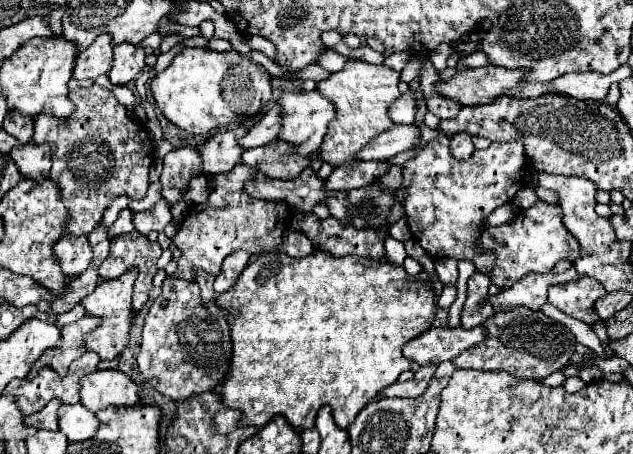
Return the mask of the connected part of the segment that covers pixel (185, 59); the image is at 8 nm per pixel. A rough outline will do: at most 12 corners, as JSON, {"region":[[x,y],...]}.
{"region":[[183,49],[151,81],[157,107],[189,133],[241,123],[225,97],[249,73],[249,113],[271,75],[237,51]]}

